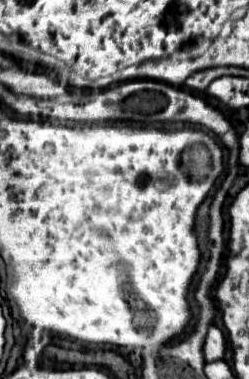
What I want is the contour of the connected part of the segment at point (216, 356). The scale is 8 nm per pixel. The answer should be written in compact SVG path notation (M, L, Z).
M210 326L208 332L206 332L206 338L204 338L204 346L202 346L206 362L222 360L224 358L224 350L226 350L224 334L216 326Z

